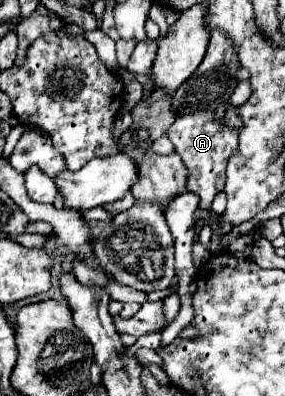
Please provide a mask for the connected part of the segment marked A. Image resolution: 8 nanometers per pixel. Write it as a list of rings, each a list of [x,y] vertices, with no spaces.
[[[196,111],[190,115],[180,115],[174,125],[168,129],[168,137],[174,143],[176,153],[186,165],[188,171],[188,191],[200,195],[200,209],[208,209],[214,195],[224,189],[226,181],[226,163],[238,147],[238,131],[242,121],[236,113],[226,111],[222,121],[214,119],[212,111]]]

